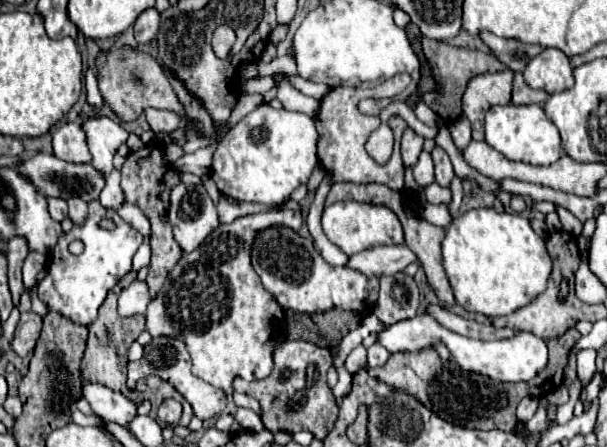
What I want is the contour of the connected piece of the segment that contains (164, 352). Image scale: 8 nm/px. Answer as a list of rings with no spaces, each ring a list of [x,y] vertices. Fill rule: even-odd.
[[[154,337],[146,347],[144,347],[144,357],[140,361],[132,361],[128,363],[128,387],[134,389],[138,379],[144,379],[148,375],[156,375],[164,381],[168,381],[178,393],[182,393],[186,397],[186,401],[192,405],[194,415],[198,419],[210,419],[210,417],[218,417],[222,413],[222,409],[226,407],[226,395],[222,389],[198,379],[192,373],[192,359],[190,353],[186,351],[186,343],[174,337]]]

